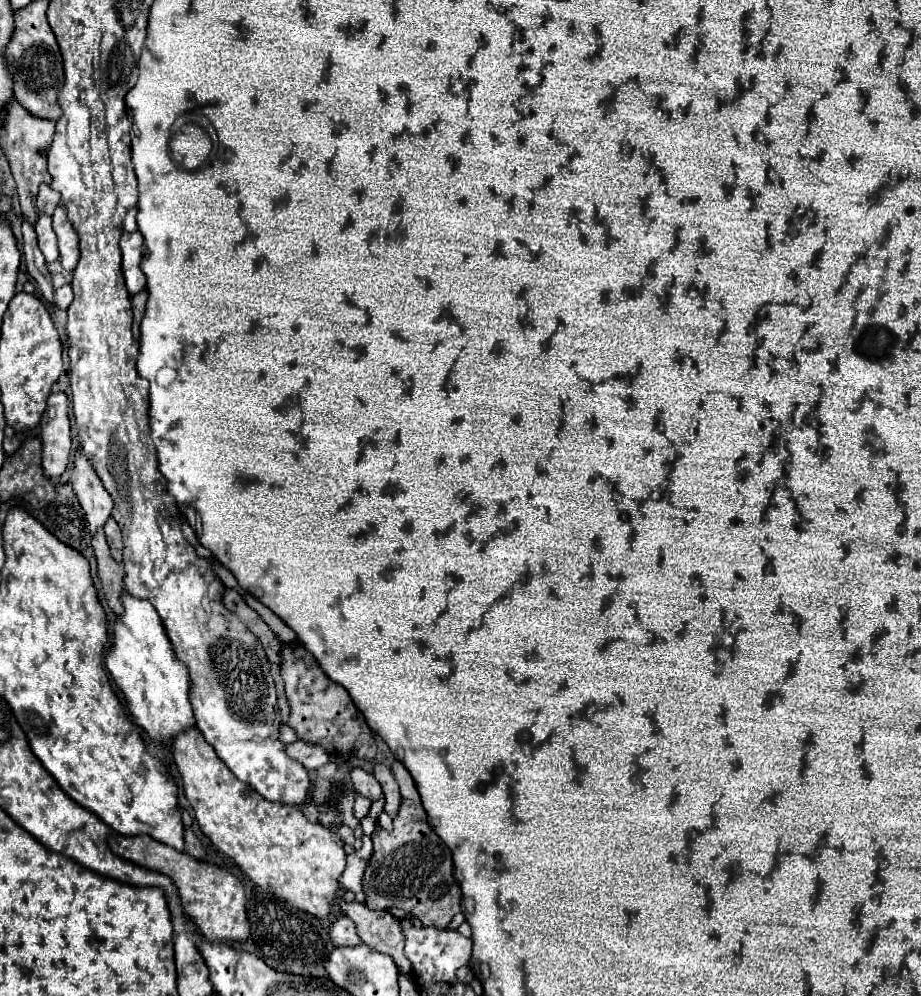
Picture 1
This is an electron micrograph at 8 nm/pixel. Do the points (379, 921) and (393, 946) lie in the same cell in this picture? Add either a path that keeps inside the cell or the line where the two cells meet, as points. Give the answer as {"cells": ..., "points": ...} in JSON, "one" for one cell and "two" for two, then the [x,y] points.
{"cells":"one","points":[[383,935]]}

